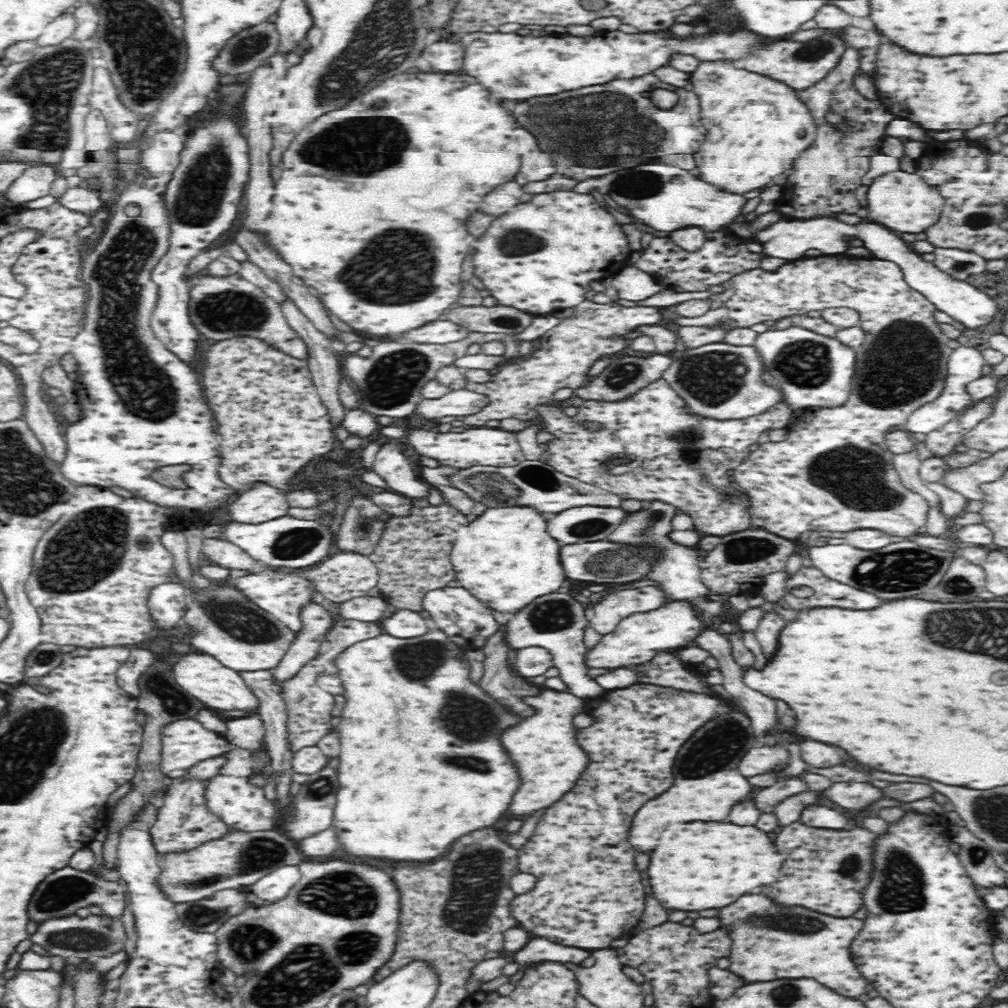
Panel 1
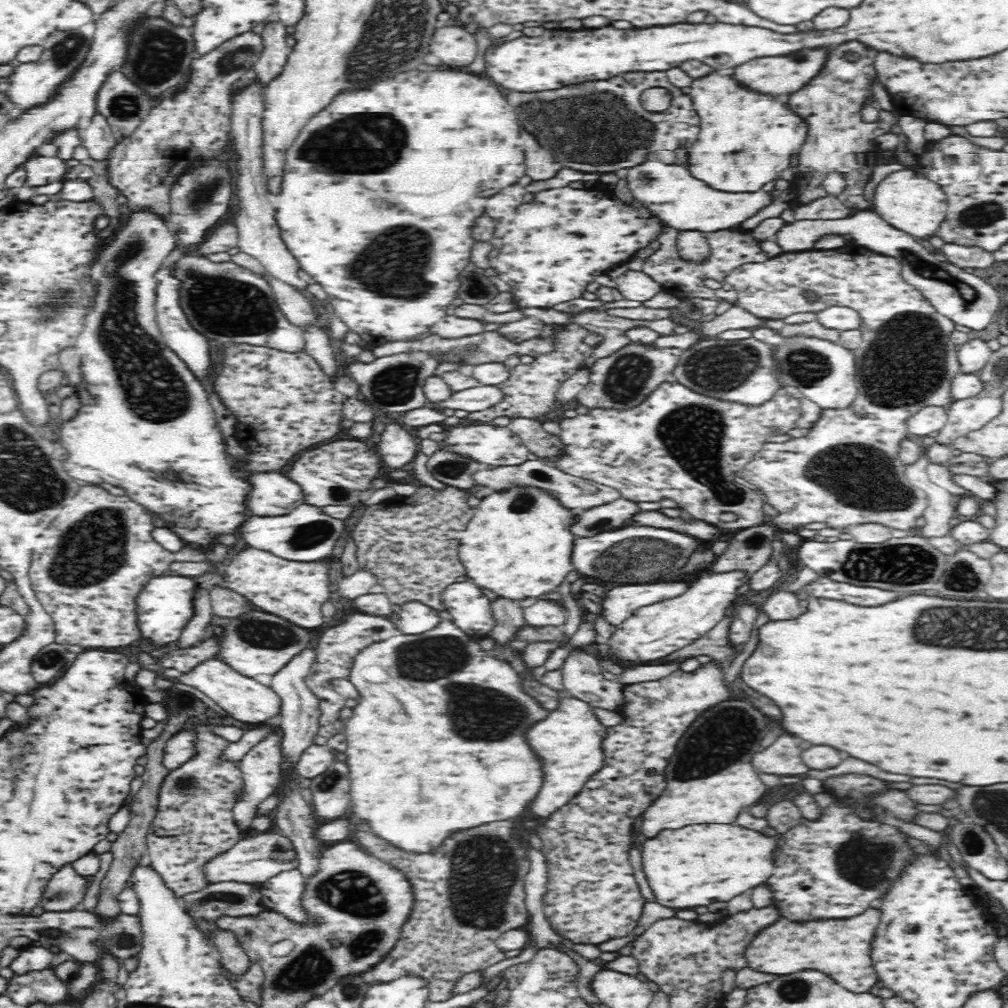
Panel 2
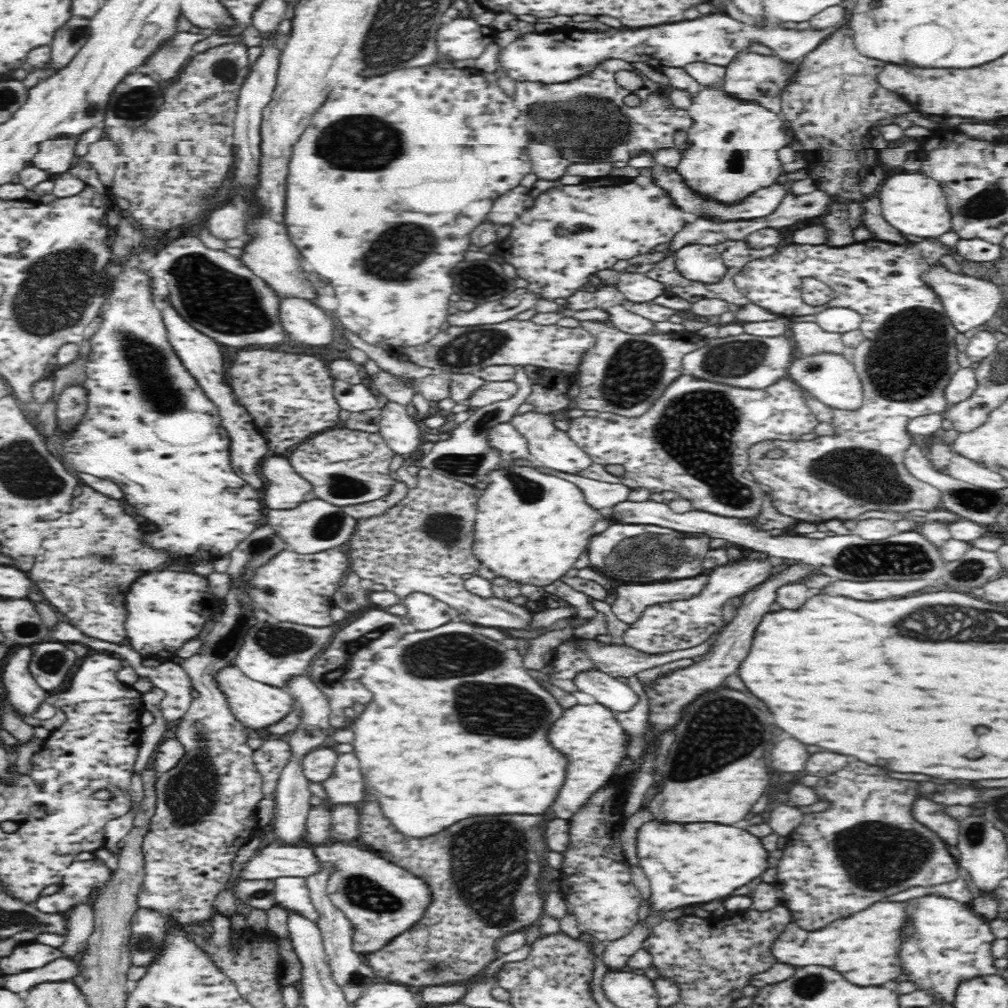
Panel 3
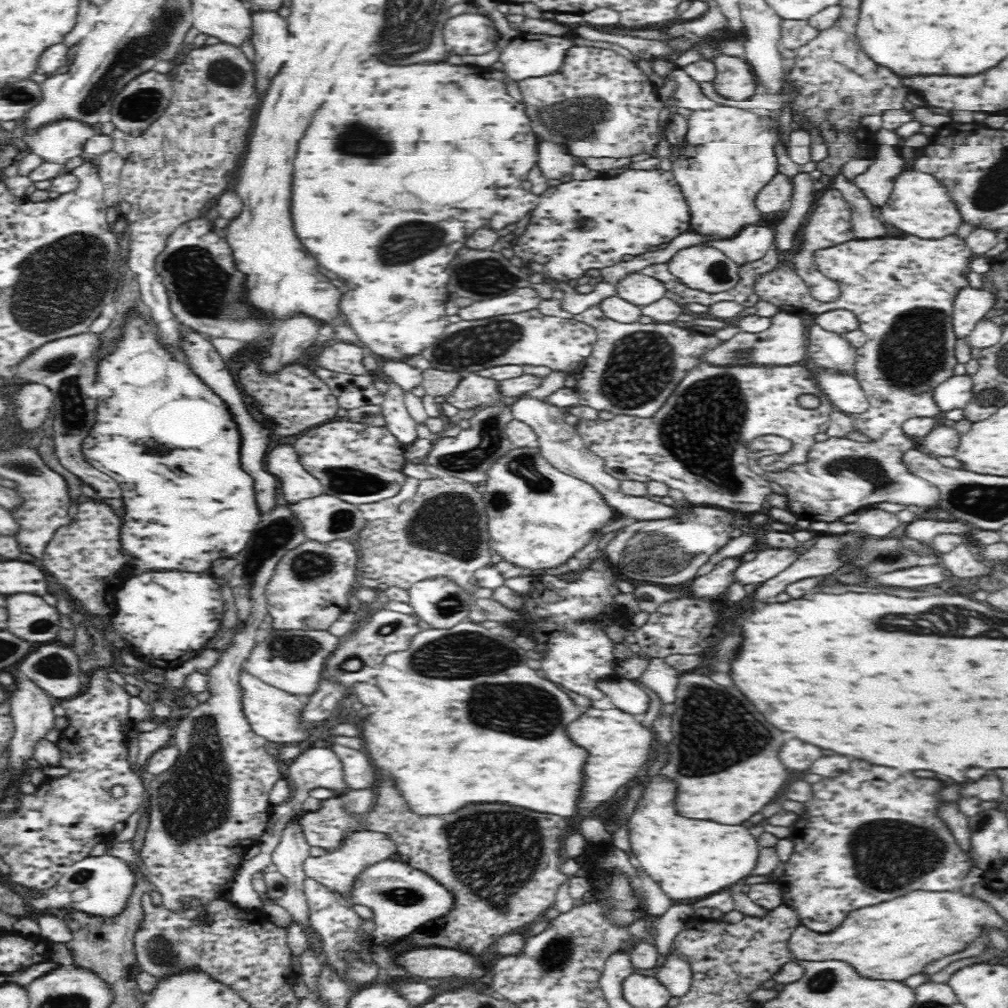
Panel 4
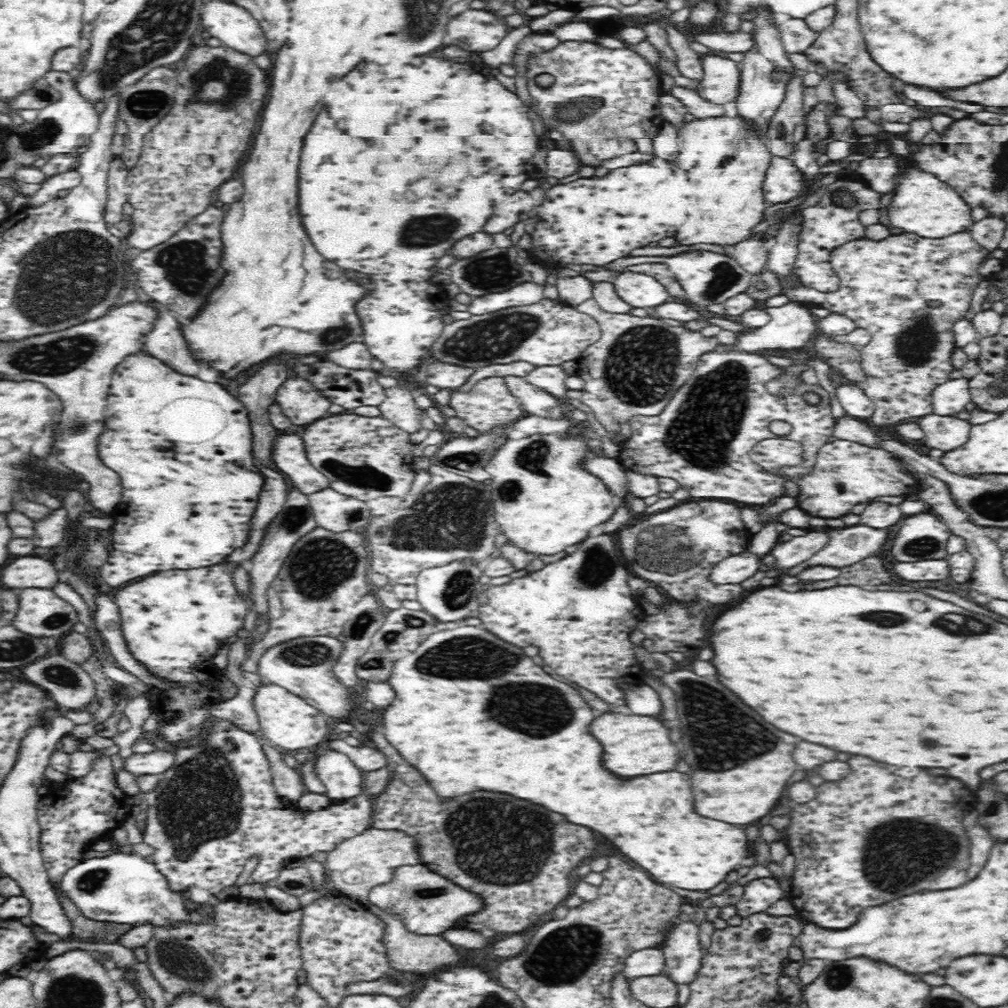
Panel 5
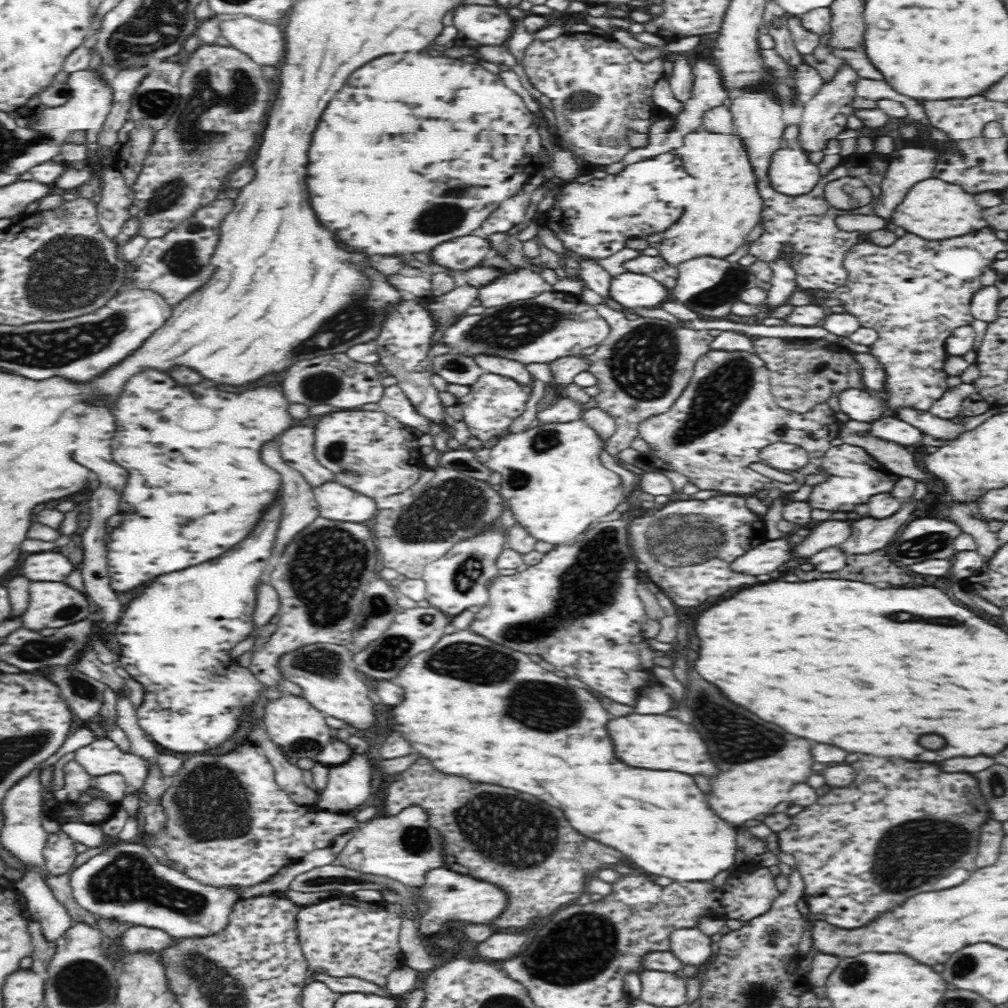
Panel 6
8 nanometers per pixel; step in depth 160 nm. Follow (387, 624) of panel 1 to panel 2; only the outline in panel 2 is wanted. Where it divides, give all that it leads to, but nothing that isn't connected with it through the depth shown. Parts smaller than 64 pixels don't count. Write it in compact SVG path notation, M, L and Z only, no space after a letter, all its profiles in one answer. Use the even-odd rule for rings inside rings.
M421 602L401 605L400 621L395 624L401 634L416 635L434 628L441 620L438 611L424 606Z

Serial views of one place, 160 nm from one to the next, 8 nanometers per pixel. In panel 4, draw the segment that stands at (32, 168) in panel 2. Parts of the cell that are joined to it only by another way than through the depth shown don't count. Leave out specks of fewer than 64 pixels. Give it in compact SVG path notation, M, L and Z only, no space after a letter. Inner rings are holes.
M62 120L38 128L34 134L25 135L21 139L26 145L30 145L31 152L38 154L43 162L64 165L70 158L80 156L84 145L92 136L92 126L75 120Z

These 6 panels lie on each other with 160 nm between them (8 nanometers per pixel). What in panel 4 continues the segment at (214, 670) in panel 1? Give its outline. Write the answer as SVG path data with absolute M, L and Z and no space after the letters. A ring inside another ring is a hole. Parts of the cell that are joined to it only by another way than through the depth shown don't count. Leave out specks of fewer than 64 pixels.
M246 671L237 674L237 684L242 691L241 711L257 735L263 736L272 745L296 744L310 736L310 729L299 722L303 697L270 686Z

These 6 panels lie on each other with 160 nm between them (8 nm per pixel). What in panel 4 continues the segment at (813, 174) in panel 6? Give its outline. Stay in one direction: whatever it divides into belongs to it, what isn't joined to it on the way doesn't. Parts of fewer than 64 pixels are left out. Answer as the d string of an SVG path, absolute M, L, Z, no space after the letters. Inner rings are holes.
M783 174L774 178L755 196L754 206L760 214L783 213L793 194L792 182Z

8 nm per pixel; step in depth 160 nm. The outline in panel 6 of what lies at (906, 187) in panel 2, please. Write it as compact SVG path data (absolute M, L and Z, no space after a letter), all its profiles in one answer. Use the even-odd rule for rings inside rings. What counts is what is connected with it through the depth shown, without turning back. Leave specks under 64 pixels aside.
M936 178L920 180L916 182L904 200L898 204L898 208L892 214L892 224L918 234L926 240L942 240L942 238L952 238L952 236L964 236L972 230L980 230L986 226L982 220L983 208L976 206L974 195L964 192L956 184L946 184Z

